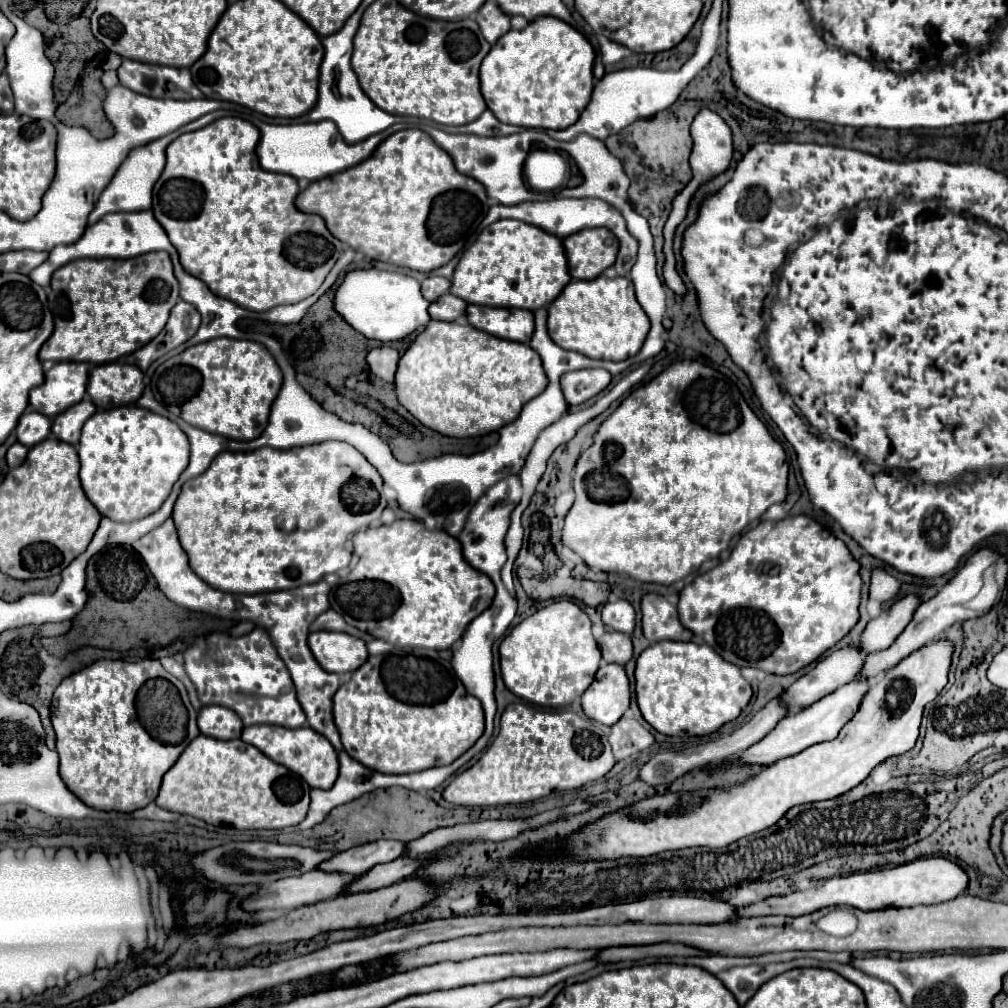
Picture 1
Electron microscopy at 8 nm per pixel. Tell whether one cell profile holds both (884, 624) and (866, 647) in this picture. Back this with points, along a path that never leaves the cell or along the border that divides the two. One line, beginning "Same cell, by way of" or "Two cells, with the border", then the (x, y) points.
Same cell, by way of (876, 636)

